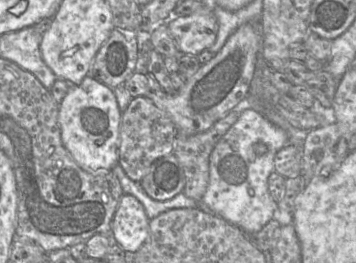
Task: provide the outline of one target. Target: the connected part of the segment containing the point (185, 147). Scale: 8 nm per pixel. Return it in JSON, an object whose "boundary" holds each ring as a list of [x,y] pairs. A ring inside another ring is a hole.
{"boundary":[[[231,110],[207,131],[190,136],[177,134],[173,154],[184,173],[183,192],[201,201],[209,181],[209,157],[217,142],[237,121],[239,114]]]}

